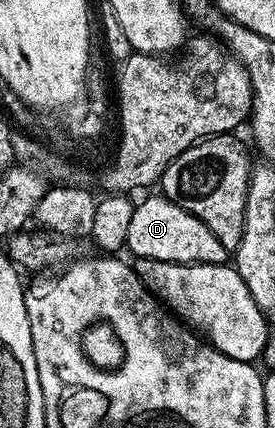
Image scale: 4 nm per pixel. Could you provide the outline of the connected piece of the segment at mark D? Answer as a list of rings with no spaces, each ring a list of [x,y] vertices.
[[[157,196],[146,198],[135,205],[132,212],[132,225],[128,227],[128,240],[125,249],[134,253],[135,259],[151,258],[165,262],[203,262],[204,264],[223,265],[228,252],[220,240],[200,219],[192,216],[184,208],[176,205],[171,198]]]

